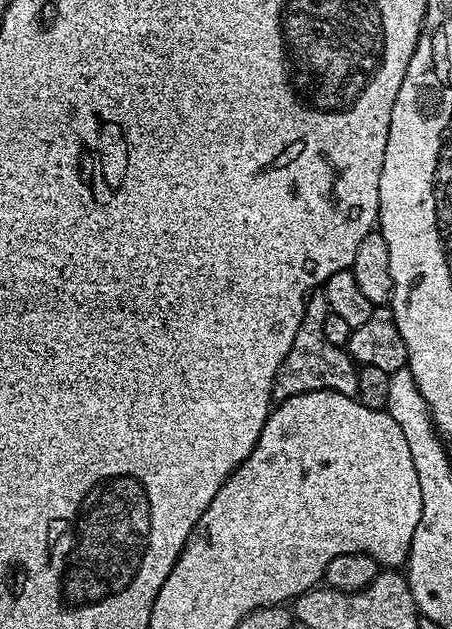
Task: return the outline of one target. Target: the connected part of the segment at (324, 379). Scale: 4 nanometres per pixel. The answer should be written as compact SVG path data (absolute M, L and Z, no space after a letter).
M310 295L305 305L303 322L299 326L299 334L295 334L295 342L291 342L291 350L287 358L283 358L283 366L279 366L277 377L273 383L273 399L280 402L295 394L307 394L311 390L331 390L348 396L357 395L358 365L345 348L331 346L323 335L323 322L329 316L329 303L324 295Z

